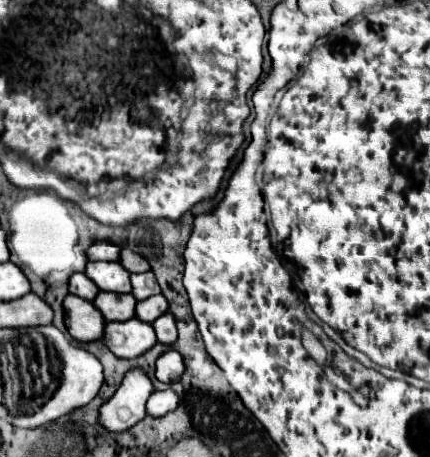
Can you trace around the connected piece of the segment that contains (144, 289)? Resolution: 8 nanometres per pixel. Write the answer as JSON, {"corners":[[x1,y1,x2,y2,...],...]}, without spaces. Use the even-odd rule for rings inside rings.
{"corners":[[151,271,131,275,131,285,133,285,133,293,135,293,135,299,137,299,137,301,161,293,159,283,155,281,155,273,151,273]]}

